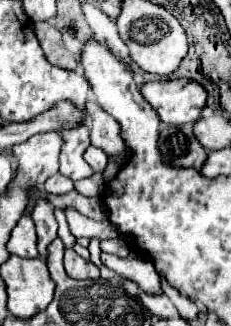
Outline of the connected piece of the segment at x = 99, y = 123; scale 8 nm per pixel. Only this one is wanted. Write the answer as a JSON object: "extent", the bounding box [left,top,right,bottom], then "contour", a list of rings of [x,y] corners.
{"extent":[86,101,129,184],"contour":[[[87,101],[86,108],[89,117],[93,120],[91,146],[101,148],[103,152],[107,152],[107,158],[109,158],[103,170],[103,182],[107,184],[111,178],[119,174],[125,158],[129,158],[127,156],[129,150],[121,138],[119,122],[115,122],[95,101]]]}

